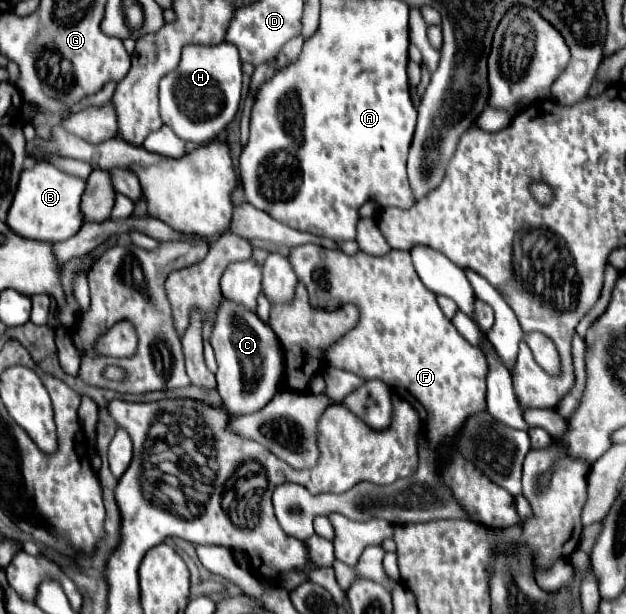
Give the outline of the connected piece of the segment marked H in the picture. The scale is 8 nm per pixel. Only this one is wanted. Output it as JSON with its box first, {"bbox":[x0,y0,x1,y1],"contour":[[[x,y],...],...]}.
{"bbox":[159,43,241,145],"contour":[[[229,43],[187,45],[181,63],[159,85],[159,113],[167,127],[185,143],[203,145],[215,139],[233,121],[241,101],[241,61]]]}

